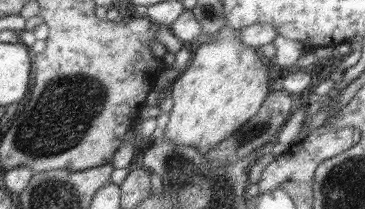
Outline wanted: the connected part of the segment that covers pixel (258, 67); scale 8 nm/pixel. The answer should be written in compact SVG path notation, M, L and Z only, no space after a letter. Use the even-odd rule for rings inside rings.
M224 24L213 36L211 42L198 46L192 59L188 60L186 67L172 80L170 96L173 105L162 139L170 140L176 146L192 146L203 153L210 150L212 146L216 146L226 136L230 136L234 130L240 128L241 124L256 114L261 102L273 89L268 84L266 64L267 59L256 48L244 46L238 40L238 30Z

